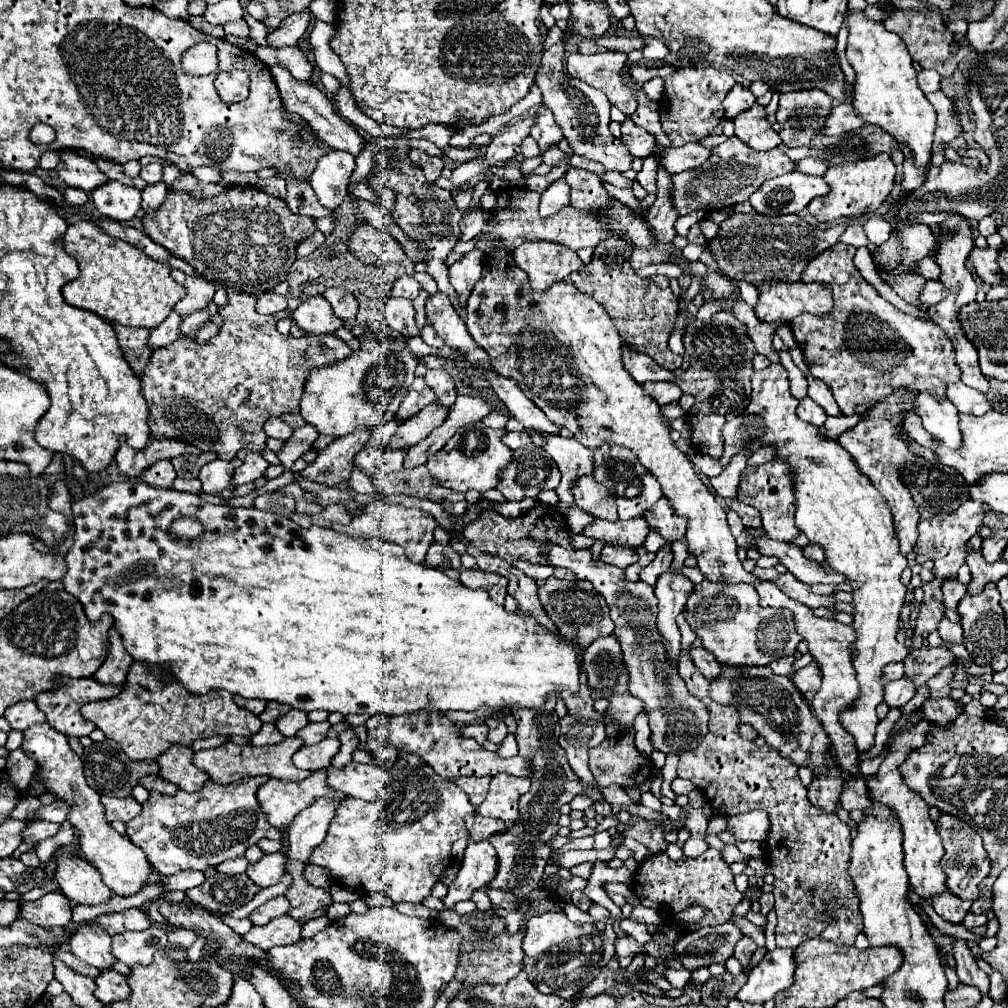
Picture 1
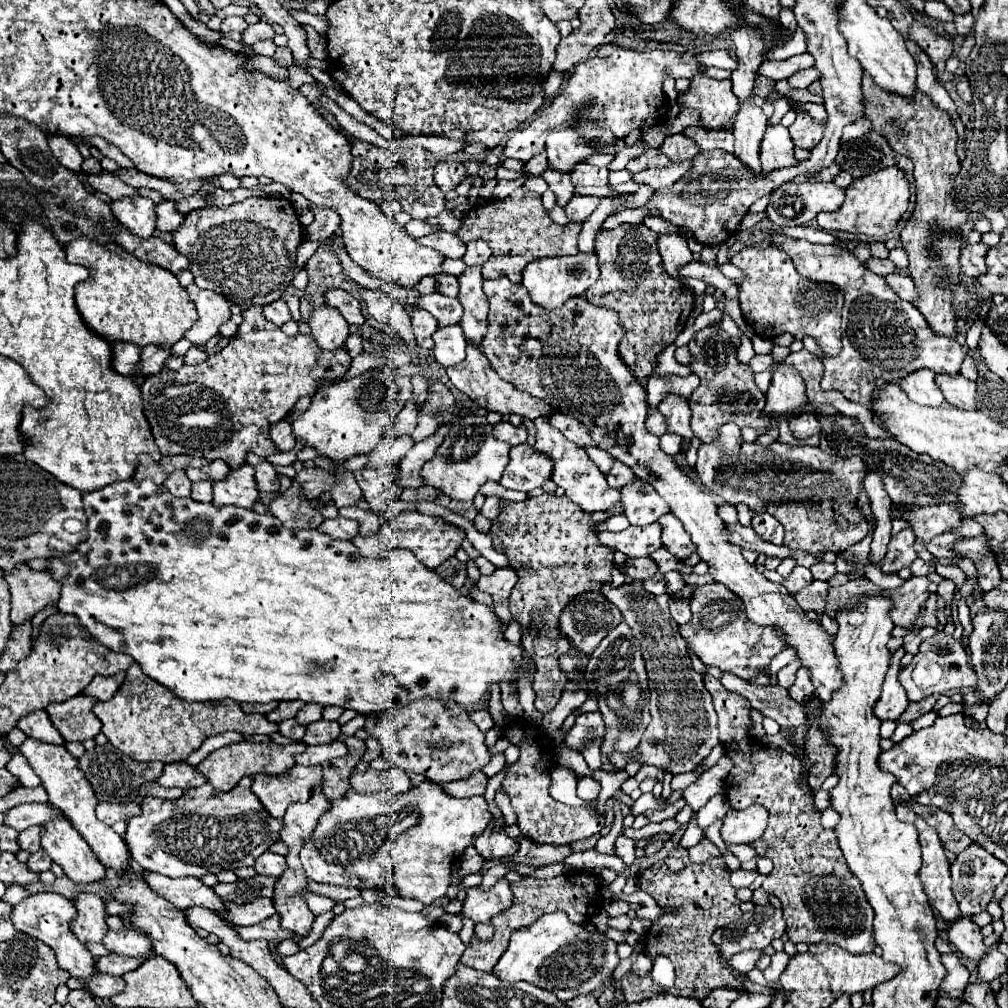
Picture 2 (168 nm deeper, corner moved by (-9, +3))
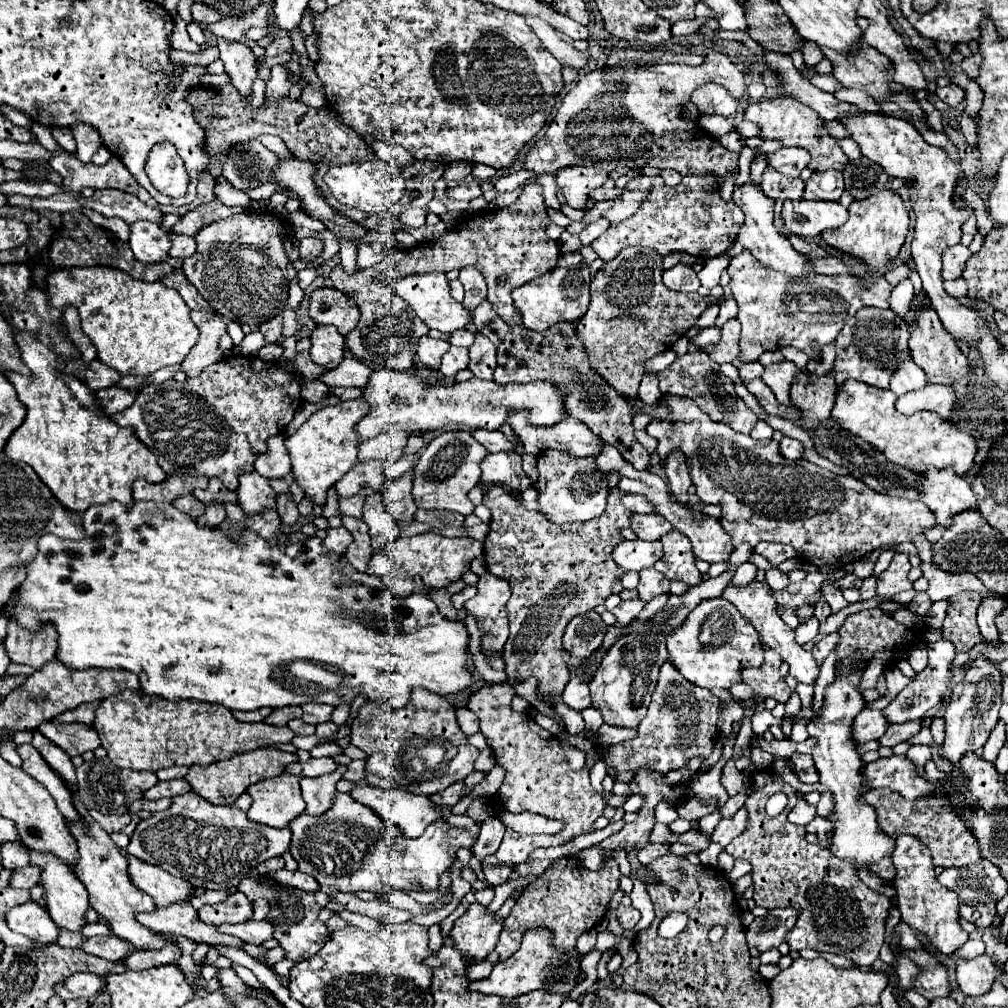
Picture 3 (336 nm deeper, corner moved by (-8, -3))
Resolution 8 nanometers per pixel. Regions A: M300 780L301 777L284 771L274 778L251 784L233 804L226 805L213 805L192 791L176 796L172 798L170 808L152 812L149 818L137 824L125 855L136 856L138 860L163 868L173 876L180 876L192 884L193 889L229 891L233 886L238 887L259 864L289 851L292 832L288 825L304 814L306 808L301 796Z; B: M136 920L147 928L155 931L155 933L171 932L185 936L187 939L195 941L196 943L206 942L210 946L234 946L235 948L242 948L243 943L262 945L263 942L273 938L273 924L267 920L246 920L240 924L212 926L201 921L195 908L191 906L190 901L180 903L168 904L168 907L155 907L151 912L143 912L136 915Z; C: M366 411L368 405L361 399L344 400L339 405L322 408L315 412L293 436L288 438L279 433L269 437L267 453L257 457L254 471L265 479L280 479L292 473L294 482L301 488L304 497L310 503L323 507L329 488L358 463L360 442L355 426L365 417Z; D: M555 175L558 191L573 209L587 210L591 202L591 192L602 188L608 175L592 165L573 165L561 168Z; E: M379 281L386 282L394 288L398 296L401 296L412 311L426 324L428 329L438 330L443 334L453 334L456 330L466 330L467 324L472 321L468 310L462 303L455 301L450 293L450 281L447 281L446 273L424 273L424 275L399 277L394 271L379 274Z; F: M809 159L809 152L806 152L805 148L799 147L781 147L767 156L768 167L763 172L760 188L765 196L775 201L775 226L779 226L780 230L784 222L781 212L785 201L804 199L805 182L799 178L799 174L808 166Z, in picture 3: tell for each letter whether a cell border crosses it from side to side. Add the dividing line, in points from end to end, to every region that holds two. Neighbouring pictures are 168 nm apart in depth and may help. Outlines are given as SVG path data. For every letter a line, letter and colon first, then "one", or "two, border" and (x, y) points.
A: two, border (246, 791), (251, 798), (247, 811), (250, 819), (272, 827), (287, 827)
B: two, border (217, 927), (222, 933), (235, 935), (244, 942)
C: two, border (284, 436), (283, 442), (291, 466), (291, 472)
D: one
E: one
F: two, border (768, 166), (770, 165), (776, 171), (789, 177), (798, 177)

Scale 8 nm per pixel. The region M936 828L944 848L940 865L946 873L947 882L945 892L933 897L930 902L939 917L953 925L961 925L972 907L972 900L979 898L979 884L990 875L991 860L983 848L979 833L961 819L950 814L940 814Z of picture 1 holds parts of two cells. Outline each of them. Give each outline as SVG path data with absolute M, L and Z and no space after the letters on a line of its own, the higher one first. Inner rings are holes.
M940 814L936 828L944 848L940 865L947 876L946 888L961 900L976 900L979 898L979 884L990 875L992 868L981 836L967 823L950 814Z
M945 888L945 892L940 896L933 897L930 902L935 913L953 925L964 924L965 917L972 907L972 900L954 897L948 888Z

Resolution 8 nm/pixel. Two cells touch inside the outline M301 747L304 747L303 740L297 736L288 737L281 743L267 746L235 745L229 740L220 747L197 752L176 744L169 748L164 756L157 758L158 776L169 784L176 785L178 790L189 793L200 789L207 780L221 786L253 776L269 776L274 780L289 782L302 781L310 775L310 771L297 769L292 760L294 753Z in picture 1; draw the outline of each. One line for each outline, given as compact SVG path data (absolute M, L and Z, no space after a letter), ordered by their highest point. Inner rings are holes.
M297 736L288 737L281 743L267 746L235 745L229 740L220 747L194 752L192 763L203 774L209 776L212 783L221 786L253 776L269 776L274 780L297 782L310 775L310 771L297 769L293 764L292 757L301 747L304 747L303 740Z
M176 744L169 748L164 756L157 758L158 776L169 784L176 785L178 790L194 792L205 785L209 776L192 763L194 751Z

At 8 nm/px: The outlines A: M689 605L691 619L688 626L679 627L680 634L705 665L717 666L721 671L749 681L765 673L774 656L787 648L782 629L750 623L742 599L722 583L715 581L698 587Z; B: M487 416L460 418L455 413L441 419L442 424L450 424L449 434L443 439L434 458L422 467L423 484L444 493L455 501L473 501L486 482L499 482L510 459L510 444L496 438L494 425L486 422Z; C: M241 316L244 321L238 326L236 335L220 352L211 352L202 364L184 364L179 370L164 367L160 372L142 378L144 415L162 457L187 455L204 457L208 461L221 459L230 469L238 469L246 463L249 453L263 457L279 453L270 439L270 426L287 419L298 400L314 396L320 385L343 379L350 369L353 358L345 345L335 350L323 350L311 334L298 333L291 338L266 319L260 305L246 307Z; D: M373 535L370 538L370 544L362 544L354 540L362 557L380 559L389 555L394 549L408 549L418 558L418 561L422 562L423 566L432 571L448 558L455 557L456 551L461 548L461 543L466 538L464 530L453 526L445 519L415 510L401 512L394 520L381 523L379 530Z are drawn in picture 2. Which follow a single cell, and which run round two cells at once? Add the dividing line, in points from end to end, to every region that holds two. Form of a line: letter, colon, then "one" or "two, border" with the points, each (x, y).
A: one
B: one
C: one
D: one

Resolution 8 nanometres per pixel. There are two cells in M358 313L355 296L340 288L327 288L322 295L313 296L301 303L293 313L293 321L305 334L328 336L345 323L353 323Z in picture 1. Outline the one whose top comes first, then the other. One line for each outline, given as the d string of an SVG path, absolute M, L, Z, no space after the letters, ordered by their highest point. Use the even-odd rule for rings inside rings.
M327 288L322 297L329 301L333 314L344 323L353 323L358 313L355 296L340 288Z
M322 295L307 299L290 313L290 316L305 334L313 336L334 334L345 325L343 320L333 314L329 301L326 301Z

